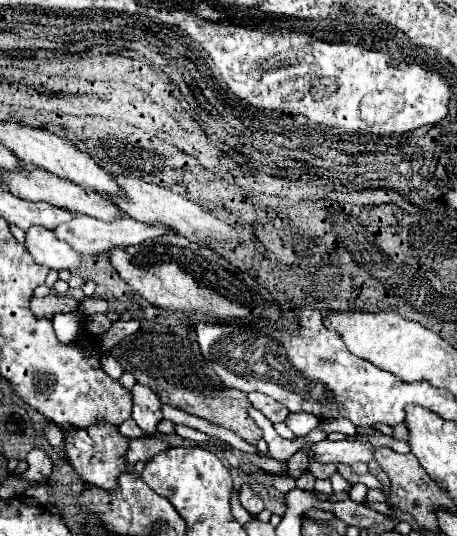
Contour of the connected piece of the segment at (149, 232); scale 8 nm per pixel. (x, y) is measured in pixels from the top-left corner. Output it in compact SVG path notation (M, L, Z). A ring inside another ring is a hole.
M76 216L74 220L58 226L54 232L60 240L70 244L80 254L102 254L102 252L108 252L116 246L120 246L120 248L134 246L134 244L142 244L148 238L168 234L168 230L164 226L150 226L150 224L138 222L134 218L120 218L120 220L114 220L114 222L100 222L100 220L90 218L90 216Z

